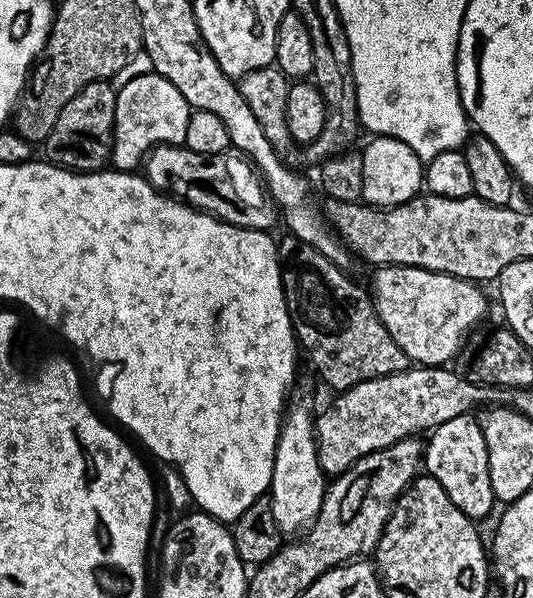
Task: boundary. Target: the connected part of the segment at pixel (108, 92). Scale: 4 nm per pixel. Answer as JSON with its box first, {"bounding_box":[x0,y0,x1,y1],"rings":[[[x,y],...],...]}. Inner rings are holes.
{"bounding_box":[45,80,117,172],"rings":[[[94,80],[89,82],[69,102],[65,102],[65,110],[57,114],[57,122],[53,122],[53,130],[45,141],[46,159],[59,168],[67,168],[70,172],[98,172],[108,167],[115,133],[115,93],[117,89],[110,80]]]}

